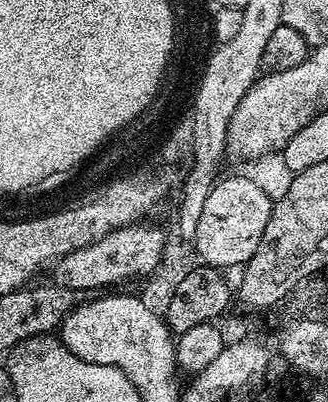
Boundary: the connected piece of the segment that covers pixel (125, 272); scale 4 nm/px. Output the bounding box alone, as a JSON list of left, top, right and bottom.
[52,224,165,292]

